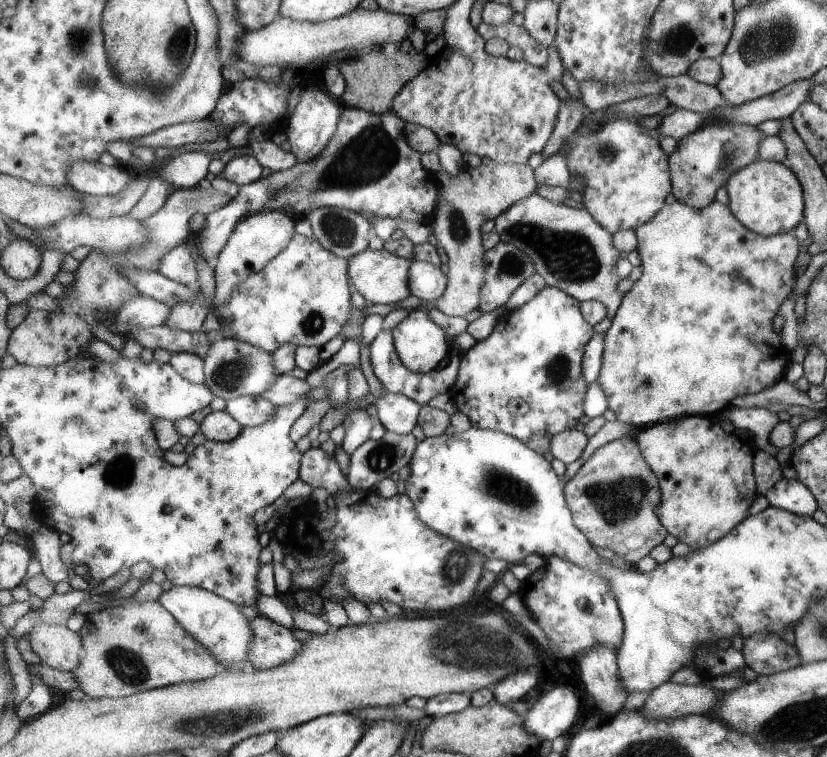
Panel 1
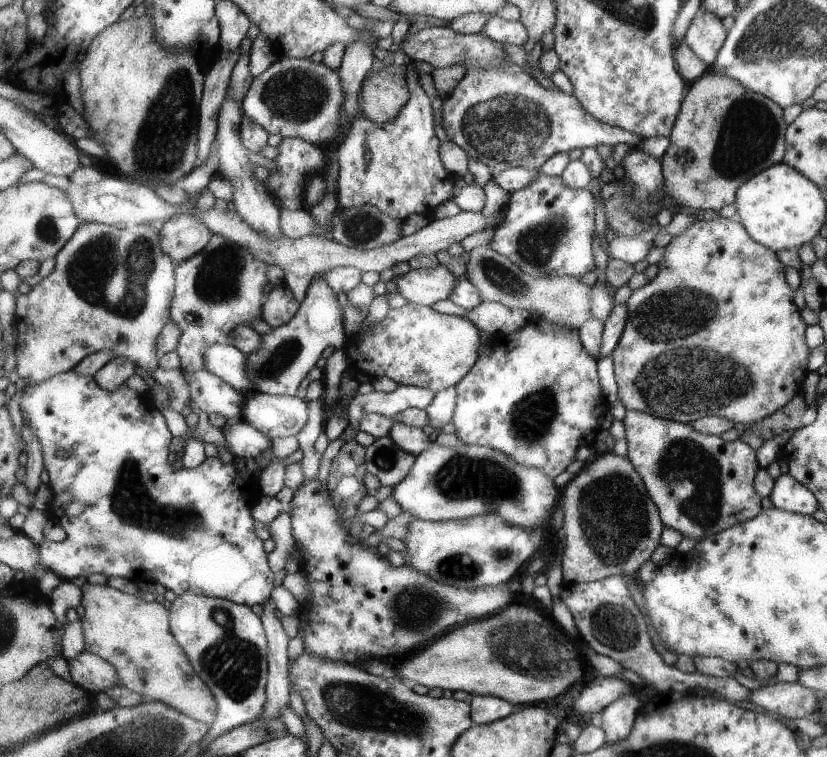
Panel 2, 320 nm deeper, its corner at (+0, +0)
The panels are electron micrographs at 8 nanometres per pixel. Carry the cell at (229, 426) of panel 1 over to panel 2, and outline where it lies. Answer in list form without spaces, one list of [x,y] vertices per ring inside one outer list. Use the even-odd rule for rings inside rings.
[[[246,421],[231,425],[229,422],[223,428],[228,442],[229,452],[234,457],[259,458],[265,450],[273,450],[272,440],[260,430]]]

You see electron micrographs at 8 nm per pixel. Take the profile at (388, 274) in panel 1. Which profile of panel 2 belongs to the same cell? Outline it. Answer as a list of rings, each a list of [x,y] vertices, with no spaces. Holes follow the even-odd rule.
[[[439,265],[432,269],[411,269],[397,276],[397,291],[401,291],[409,303],[431,306],[437,300],[447,300],[462,279],[461,269]]]

